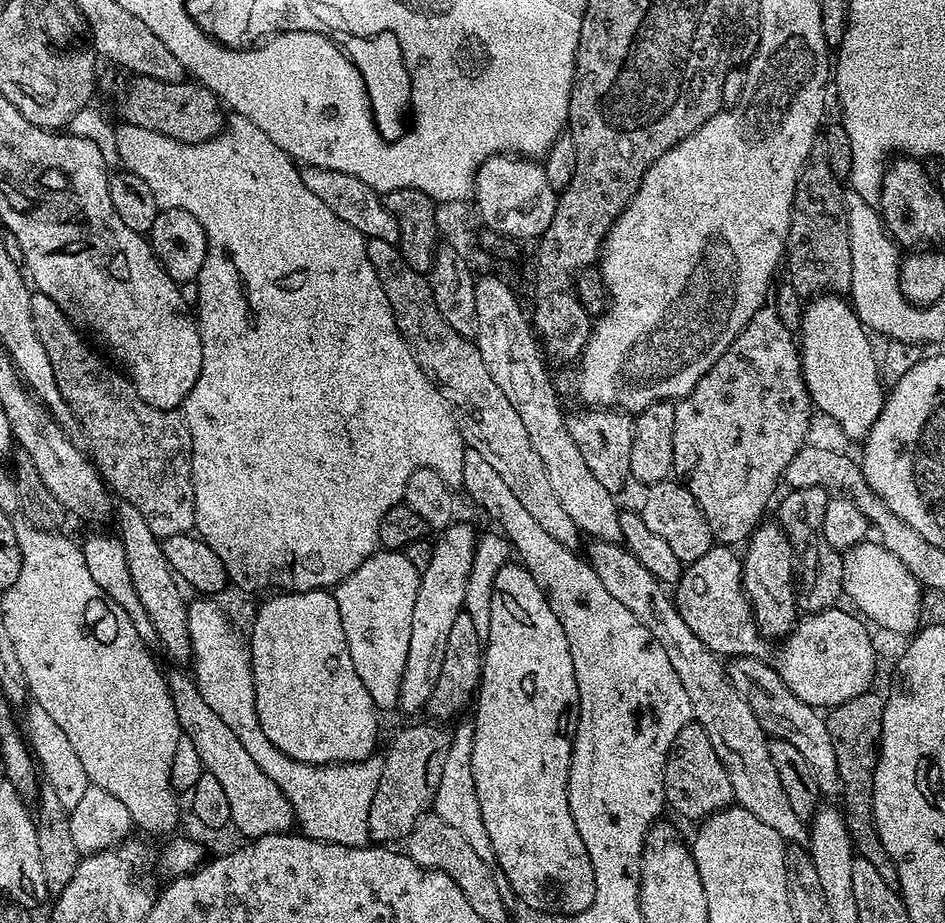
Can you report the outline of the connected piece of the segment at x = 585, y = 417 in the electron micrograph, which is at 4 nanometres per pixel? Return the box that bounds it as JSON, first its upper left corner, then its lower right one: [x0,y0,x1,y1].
[567,410,634,494]

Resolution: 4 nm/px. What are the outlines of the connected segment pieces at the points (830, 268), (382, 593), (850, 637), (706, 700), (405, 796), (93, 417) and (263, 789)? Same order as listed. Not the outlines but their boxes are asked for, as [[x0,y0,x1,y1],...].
[[782,155,852,298],[334,550,420,710],[774,606,878,710],[586,540,808,844],[368,722,453,842],[30,291,196,536],[166,666,296,838]]

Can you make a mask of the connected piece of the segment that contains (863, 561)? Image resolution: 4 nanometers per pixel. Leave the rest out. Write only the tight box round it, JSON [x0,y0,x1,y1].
[843,542,922,634]

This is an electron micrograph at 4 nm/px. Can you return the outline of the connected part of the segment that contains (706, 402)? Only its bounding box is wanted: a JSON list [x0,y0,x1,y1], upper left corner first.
[672,307,813,546]

